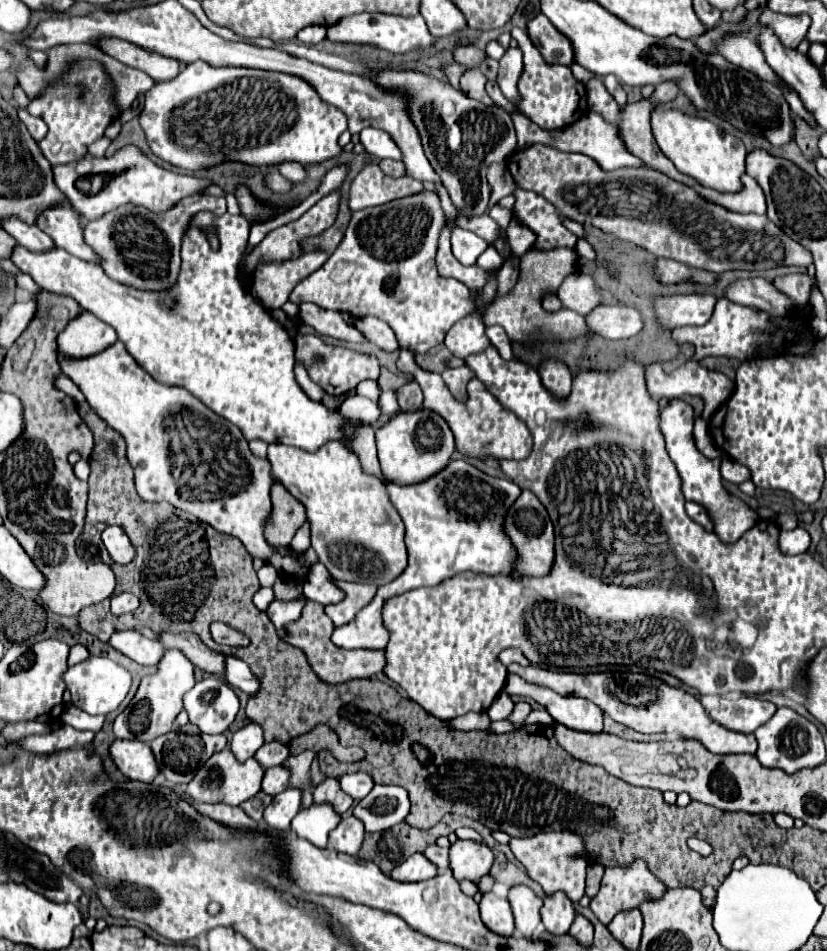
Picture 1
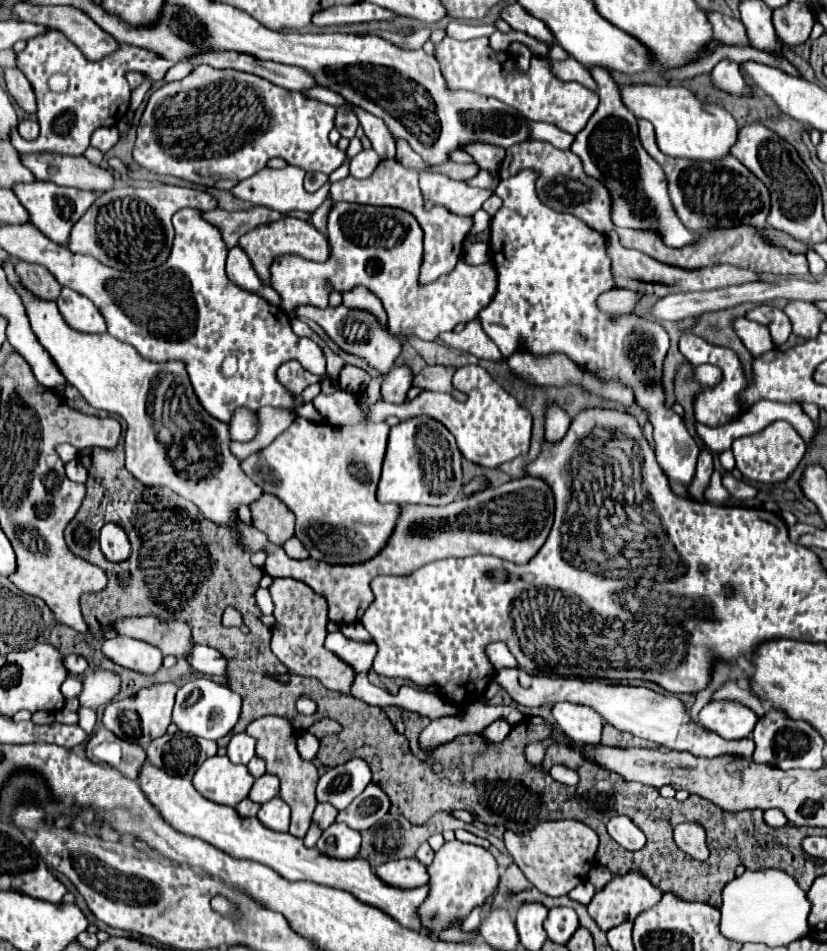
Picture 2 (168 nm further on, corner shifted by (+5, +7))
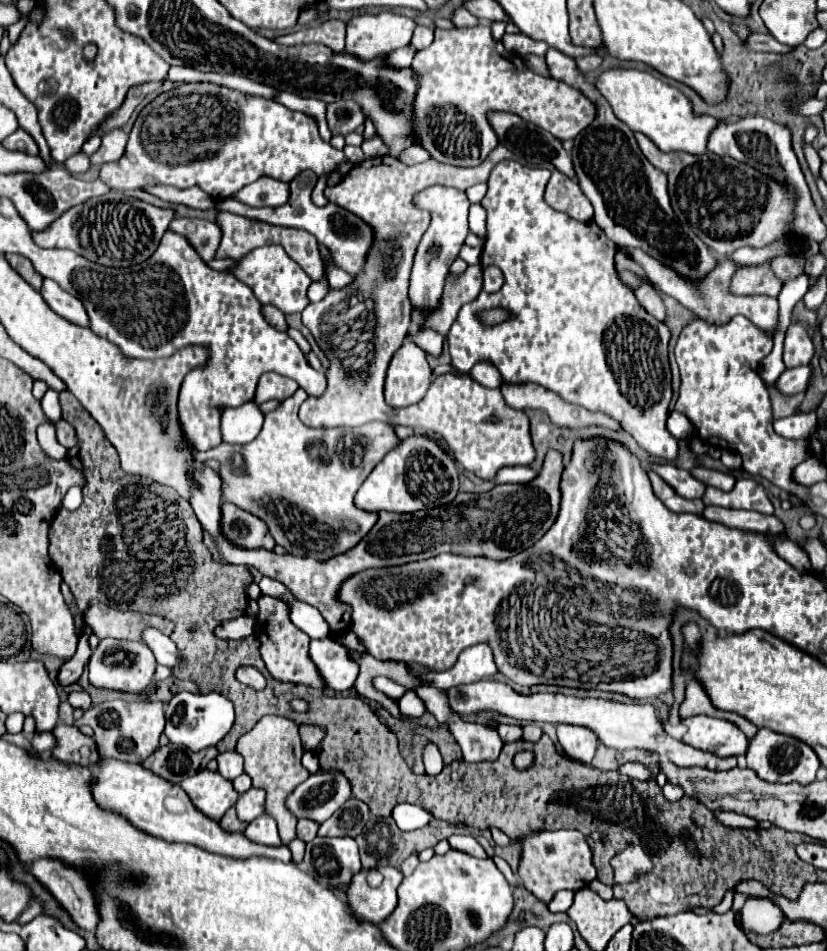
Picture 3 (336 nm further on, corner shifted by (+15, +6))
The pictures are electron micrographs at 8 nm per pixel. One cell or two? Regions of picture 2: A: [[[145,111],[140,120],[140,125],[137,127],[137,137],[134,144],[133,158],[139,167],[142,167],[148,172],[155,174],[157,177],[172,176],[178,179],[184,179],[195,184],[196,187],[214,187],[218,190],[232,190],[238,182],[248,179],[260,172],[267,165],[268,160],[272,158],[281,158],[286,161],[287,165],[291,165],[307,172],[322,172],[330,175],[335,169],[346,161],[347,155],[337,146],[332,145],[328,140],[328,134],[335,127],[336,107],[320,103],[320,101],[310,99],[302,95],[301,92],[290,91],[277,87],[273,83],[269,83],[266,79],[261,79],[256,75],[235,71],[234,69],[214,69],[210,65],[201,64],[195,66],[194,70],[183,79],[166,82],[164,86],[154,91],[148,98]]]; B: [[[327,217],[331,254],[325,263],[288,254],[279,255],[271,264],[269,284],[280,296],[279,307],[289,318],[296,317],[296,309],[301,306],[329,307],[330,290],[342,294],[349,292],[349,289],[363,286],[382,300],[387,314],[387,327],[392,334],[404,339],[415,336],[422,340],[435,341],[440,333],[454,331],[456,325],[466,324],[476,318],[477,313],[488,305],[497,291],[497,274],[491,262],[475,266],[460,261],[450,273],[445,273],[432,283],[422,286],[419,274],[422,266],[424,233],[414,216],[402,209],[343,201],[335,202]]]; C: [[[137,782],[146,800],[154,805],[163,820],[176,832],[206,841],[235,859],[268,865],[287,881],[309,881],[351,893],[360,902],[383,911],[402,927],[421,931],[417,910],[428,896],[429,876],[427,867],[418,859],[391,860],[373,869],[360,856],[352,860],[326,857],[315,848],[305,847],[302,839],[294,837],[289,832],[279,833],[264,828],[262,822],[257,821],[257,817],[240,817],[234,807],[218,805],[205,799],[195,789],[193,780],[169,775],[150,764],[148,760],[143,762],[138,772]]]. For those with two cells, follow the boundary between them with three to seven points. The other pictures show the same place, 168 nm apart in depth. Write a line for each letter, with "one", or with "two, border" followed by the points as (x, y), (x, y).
A: one
B: one
C: two, border (374, 869), (373, 872), (379, 880), (395, 888), (408, 889), (427, 884)

